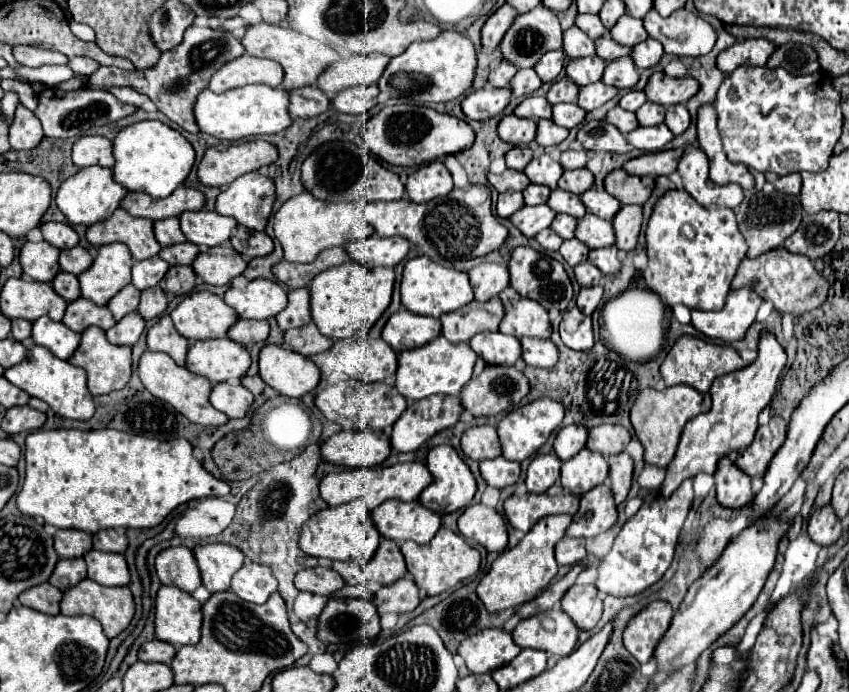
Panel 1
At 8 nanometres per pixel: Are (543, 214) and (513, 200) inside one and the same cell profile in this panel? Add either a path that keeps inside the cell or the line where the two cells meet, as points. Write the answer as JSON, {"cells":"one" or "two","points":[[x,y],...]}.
{"cells":"two","points":[[508,218],[511,215],[513,215],[513,213],[519,211],[519,209],[522,209],[525,205]]}

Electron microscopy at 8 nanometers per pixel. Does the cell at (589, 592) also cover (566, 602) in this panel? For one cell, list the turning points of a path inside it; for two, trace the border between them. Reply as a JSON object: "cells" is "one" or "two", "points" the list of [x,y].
{"cells":"one","points":[[578,604]]}

